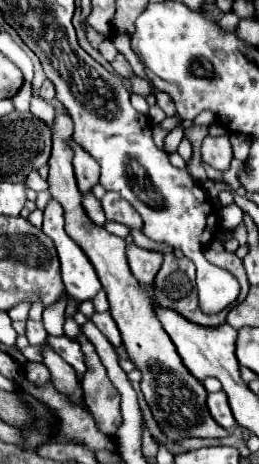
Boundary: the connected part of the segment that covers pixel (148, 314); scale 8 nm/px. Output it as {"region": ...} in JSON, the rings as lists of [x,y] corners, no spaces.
{"region":[[[55,107],[53,153],[47,163],[49,165],[49,177],[47,177],[49,193],[53,195],[55,201],[61,203],[61,207],[65,211],[65,231],[87,253],[91,265],[95,267],[95,271],[99,275],[99,281],[107,293],[109,313],[123,335],[123,345],[127,349],[129,359],[133,361],[135,369],[139,369],[143,375],[141,377],[141,393],[143,393],[157,425],[161,427],[161,433],[173,441],[181,441],[187,437],[217,437],[217,439],[227,437],[229,433],[225,429],[221,429],[221,425],[217,425],[217,421],[213,421],[213,417],[205,405],[207,391],[205,391],[203,383],[197,381],[197,377],[193,377],[185,369],[173,341],[163,331],[161,323],[155,319],[145,293],[141,293],[137,279],[131,275],[127,259],[125,259],[125,247],[127,247],[125,239],[107,233],[105,227],[95,225],[83,211],[81,193],[77,189],[73,163],[71,163],[73,149],[67,143],[67,141],[71,141],[71,135],[73,135],[71,117],[67,113],[63,113],[59,107]]]}

